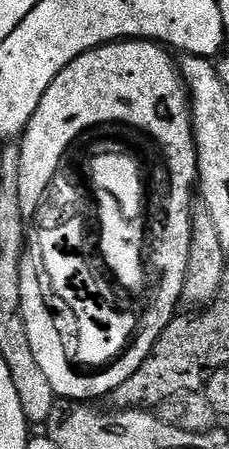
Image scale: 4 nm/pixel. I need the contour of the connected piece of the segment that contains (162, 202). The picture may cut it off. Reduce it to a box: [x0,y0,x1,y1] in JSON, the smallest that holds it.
[18,39,198,403]

